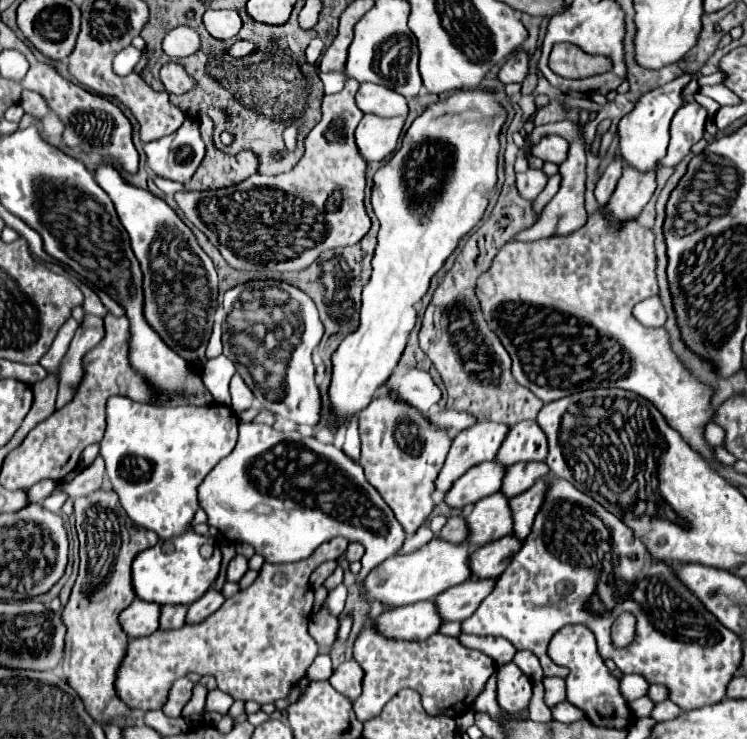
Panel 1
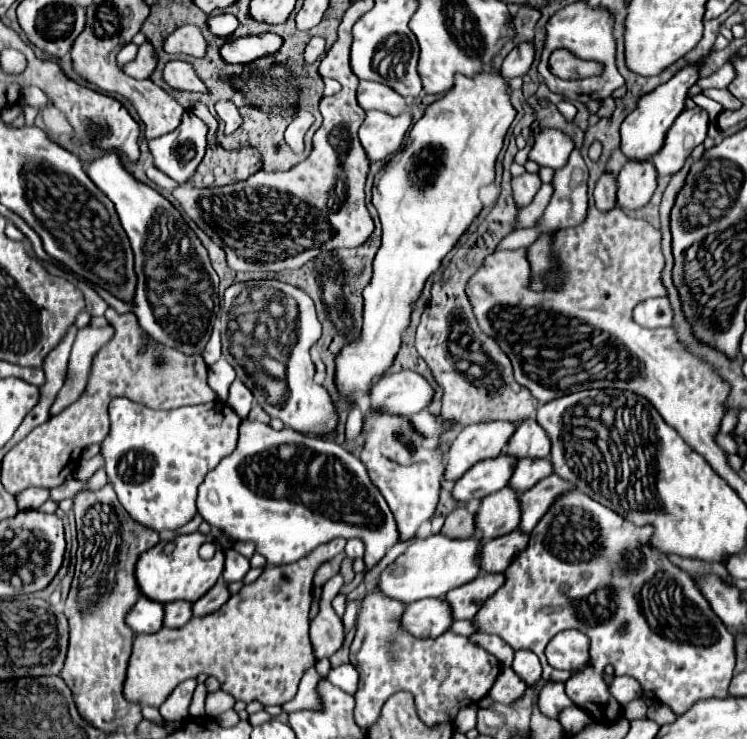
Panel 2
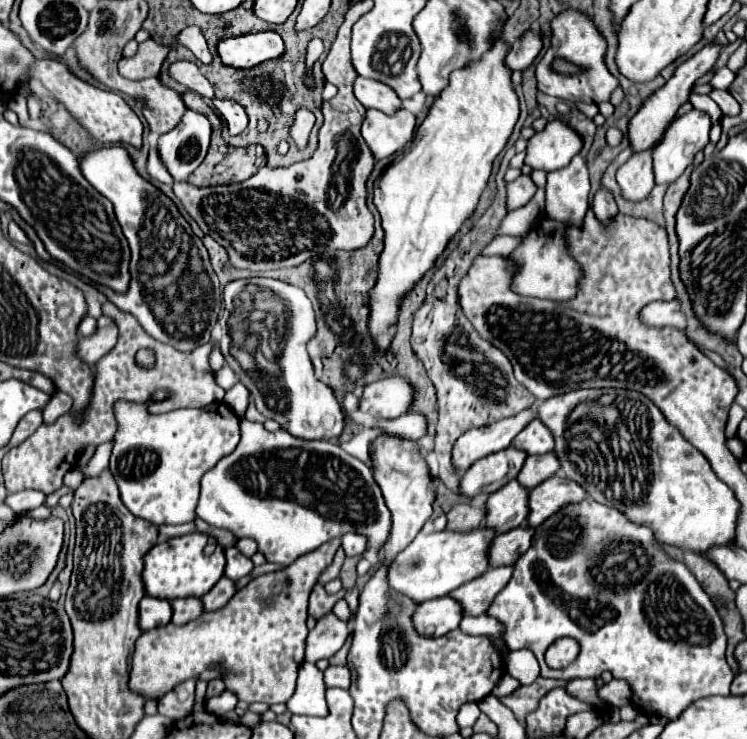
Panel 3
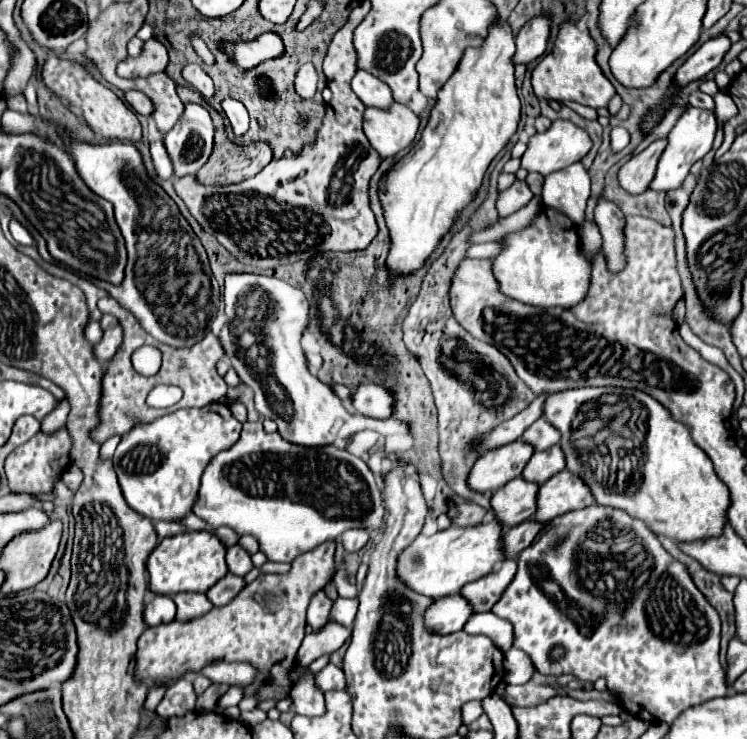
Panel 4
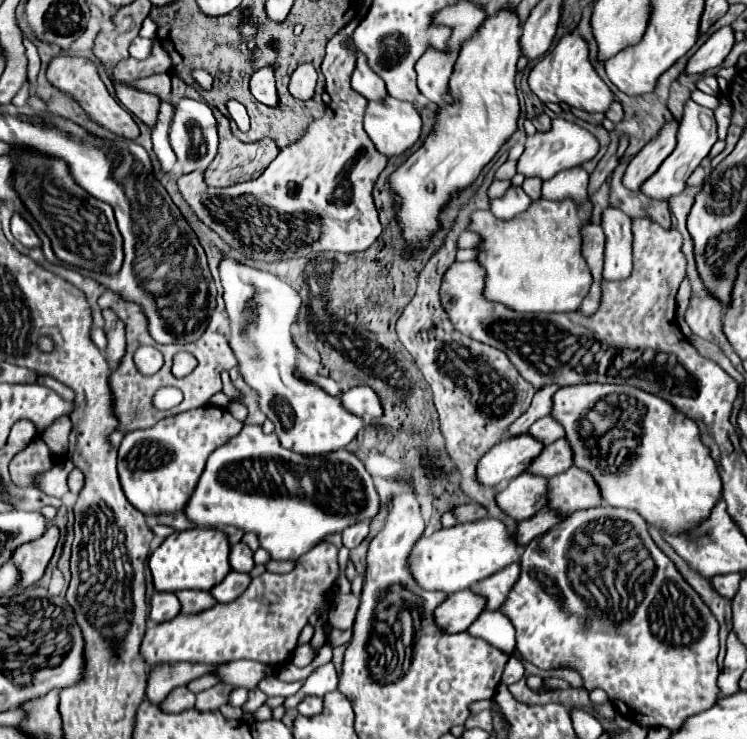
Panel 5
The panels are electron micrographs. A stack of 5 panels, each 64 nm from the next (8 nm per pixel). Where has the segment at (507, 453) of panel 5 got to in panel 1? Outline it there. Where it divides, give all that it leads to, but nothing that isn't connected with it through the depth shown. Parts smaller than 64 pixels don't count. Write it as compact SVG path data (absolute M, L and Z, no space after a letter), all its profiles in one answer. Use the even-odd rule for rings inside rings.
M496 462L476 464L476 468L468 470L464 476L460 476L460 480L456 480L456 484L446 494L444 502L456 510L462 510L468 504L476 504L478 500L500 490L502 476L504 468Z

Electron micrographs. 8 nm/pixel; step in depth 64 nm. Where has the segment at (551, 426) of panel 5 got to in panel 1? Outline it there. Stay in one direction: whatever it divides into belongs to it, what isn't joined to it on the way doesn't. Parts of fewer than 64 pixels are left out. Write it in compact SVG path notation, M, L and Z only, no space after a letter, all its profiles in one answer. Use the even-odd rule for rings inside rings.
M526 420L510 428L494 460L510 468L516 462L542 462L546 460L546 452L548 446L542 428L534 420Z

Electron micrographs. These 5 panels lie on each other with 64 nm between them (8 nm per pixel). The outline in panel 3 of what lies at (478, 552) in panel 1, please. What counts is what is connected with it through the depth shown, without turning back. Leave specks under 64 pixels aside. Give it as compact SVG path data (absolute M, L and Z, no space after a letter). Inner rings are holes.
M518 526L514 530L510 530L510 532L494 536L494 540L490 544L490 552L488 552L490 568L512 566L518 560L518 556L530 546L532 534L534 534L532 528Z

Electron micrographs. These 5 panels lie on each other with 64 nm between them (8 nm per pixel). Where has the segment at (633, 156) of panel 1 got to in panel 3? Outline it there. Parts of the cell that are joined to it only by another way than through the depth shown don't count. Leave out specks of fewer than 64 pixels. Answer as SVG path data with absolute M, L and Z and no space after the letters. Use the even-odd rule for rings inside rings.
M712 42L712 44L704 46L704 48L702 48L698 54L694 54L690 60L682 62L682 64L676 68L674 76L672 76L662 88L658 88L658 92L654 92L652 96L648 96L648 98L644 100L644 104L640 106L640 110L630 118L630 122L628 122L628 132L626 132L630 150L632 150L634 154L644 152L644 150L650 150L650 148L654 148L654 146L660 142L660 138L664 136L666 128L668 128L670 122L676 118L678 108L680 108L684 102L688 102L688 96L690 96L690 90L692 90L694 82L696 82L698 78L702 78L702 76L714 66L718 54L720 54L720 46L718 46L718 44Z

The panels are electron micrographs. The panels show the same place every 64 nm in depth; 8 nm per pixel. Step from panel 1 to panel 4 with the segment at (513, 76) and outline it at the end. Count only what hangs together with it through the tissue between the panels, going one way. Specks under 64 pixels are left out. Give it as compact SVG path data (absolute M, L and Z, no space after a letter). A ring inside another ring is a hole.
M538 16L526 22L516 36L516 54L512 62L530 64L538 56L542 56L548 44L548 34L550 34L550 20L546 16Z

